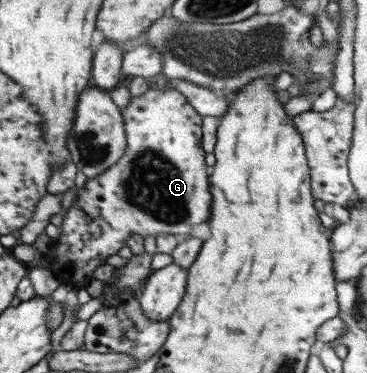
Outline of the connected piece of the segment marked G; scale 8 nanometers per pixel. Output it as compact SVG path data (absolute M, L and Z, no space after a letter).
M169 84L164 91L159 90L154 85L140 96L132 96L130 103L126 106L126 109L121 109L122 116L124 117L124 132L126 132L126 150L122 154L122 157L110 167L110 169L104 171L102 175L96 175L94 179L87 179L84 188L77 189L77 195L72 205L67 209L67 213L64 216L61 232L62 235L55 240L48 252L44 253L44 258L48 262L47 269L50 270L55 277L62 283L83 283L87 284L94 275L94 272L102 264L106 263L106 259L111 255L116 255L120 249L126 246L126 240L132 236L132 233L138 233L138 236L142 236L145 239L148 236L160 235L160 233L169 233L170 235L180 235L181 233L191 233L193 227L198 223L208 222L212 205L212 194L210 193L210 168L206 166L205 151L202 148L202 127L203 117L200 116L190 103L186 99L185 95L182 95L173 84Z

